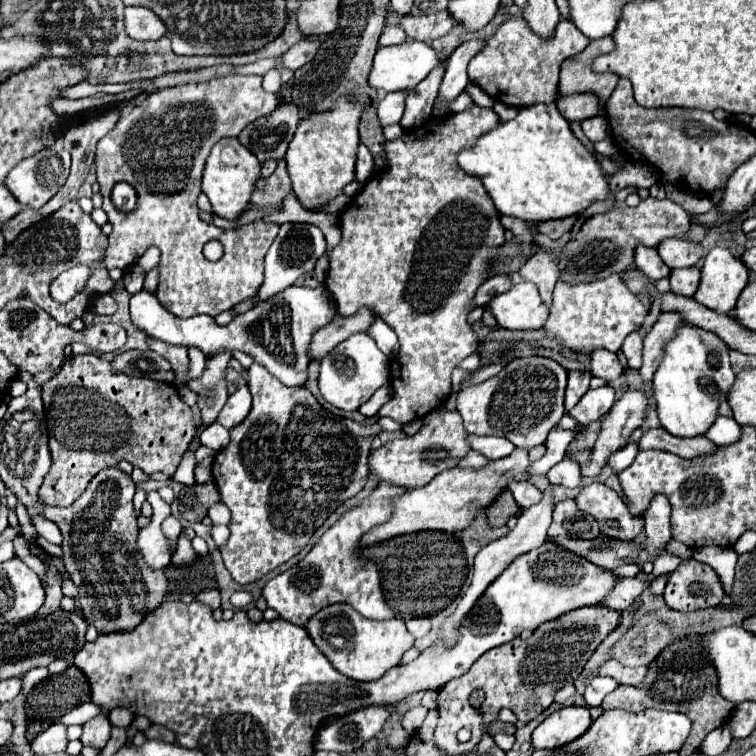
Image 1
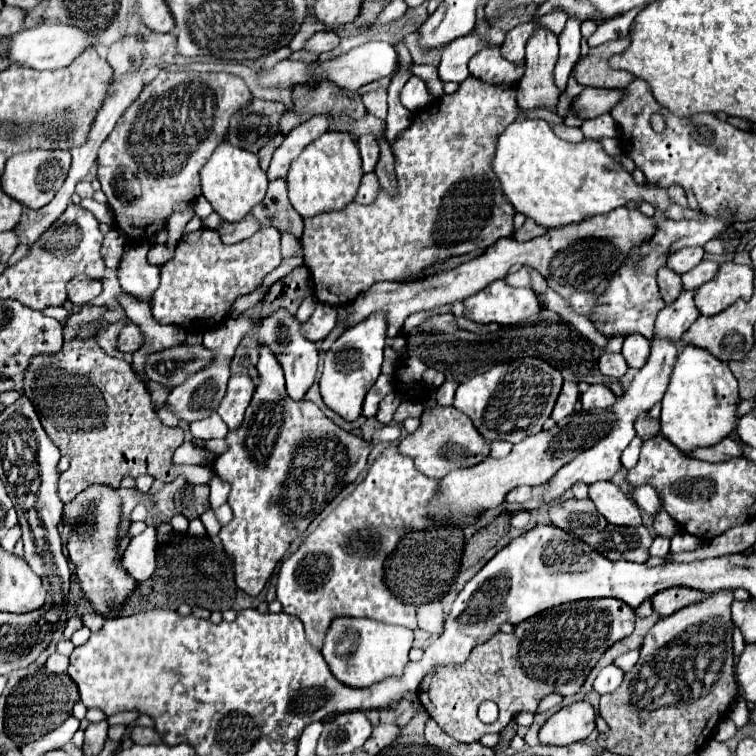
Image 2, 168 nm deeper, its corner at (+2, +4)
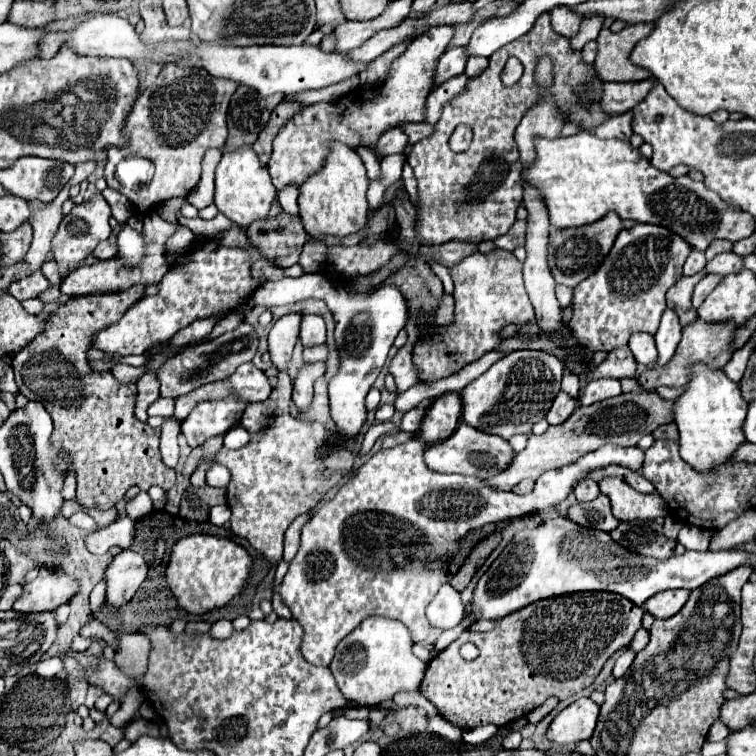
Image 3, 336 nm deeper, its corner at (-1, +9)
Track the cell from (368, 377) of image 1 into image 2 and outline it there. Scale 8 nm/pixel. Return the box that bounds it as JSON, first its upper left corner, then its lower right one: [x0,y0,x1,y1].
[321,312,387,422]

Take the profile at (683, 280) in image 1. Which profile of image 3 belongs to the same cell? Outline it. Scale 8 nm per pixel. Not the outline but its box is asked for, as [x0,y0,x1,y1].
[704,253,742,275]

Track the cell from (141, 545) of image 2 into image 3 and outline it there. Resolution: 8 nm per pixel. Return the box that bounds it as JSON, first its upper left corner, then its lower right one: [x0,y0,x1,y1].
[106,549,148,605]

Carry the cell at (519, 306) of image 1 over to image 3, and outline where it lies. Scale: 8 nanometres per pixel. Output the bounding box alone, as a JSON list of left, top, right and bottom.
[412,249,534,381]

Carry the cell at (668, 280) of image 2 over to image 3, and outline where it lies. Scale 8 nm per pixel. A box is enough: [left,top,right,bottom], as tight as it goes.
[666,275,702,325]

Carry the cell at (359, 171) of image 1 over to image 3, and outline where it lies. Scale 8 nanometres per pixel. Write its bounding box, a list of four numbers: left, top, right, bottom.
[374,127,408,157]

